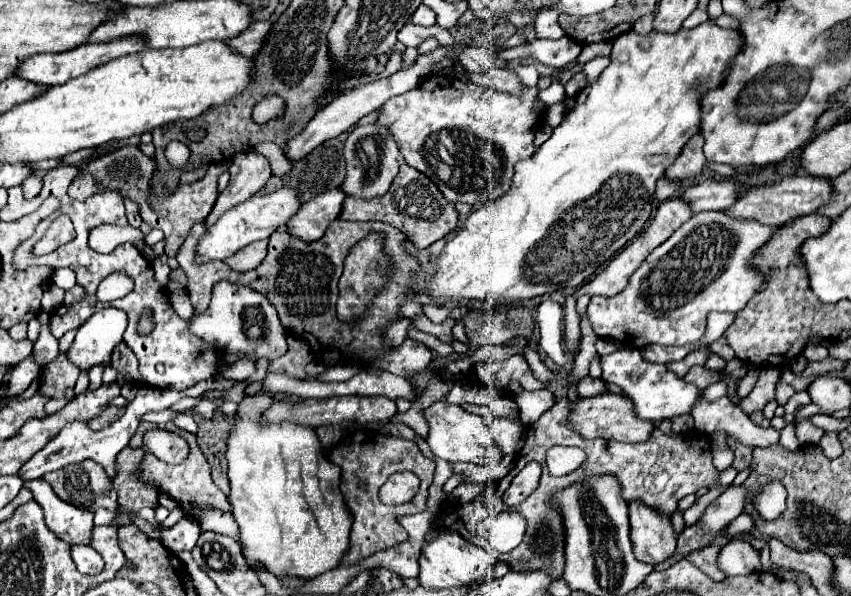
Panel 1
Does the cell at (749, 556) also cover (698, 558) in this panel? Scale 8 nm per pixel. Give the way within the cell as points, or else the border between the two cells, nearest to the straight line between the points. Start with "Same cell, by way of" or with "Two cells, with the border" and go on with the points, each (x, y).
Two cells, with the border (721, 548), (719, 558), (717, 559), (717, 565), (720, 567), (720, 570), (722, 570), (722, 572), (725, 574), (725, 577)

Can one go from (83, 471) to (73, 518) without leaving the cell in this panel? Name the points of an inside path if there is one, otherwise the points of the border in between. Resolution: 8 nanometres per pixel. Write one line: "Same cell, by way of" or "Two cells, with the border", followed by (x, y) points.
Two cells, with the border (41, 478), (44, 482), (50, 484), (54, 494), (64, 500), (64, 502), (72, 504), (76, 508), (94, 513)

